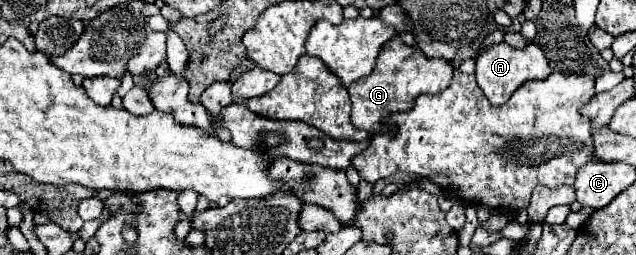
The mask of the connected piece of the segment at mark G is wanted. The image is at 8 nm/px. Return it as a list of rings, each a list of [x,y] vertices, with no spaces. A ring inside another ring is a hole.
[[[392,38],[390,42],[386,42],[378,54],[378,62],[376,62],[376,68],[372,70],[372,74],[368,74],[366,78],[362,80],[356,80],[348,86],[348,94],[350,94],[350,100],[352,100],[352,124],[356,128],[362,128],[370,134],[396,134],[396,128],[384,124],[384,118],[388,118],[390,114],[394,112],[404,112],[404,110],[410,110],[410,106],[414,106],[414,98],[418,94],[440,94],[448,88],[450,84],[450,78],[452,78],[452,66],[442,60],[442,58],[426,58],[420,50],[416,48],[410,48],[406,46],[400,38]]]

